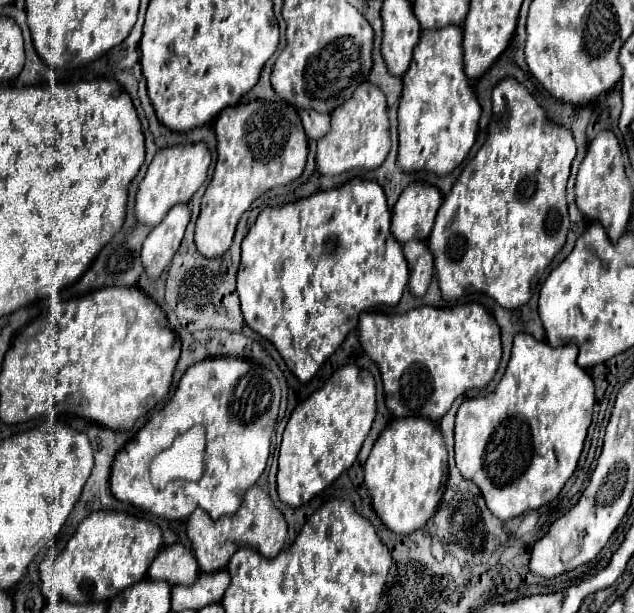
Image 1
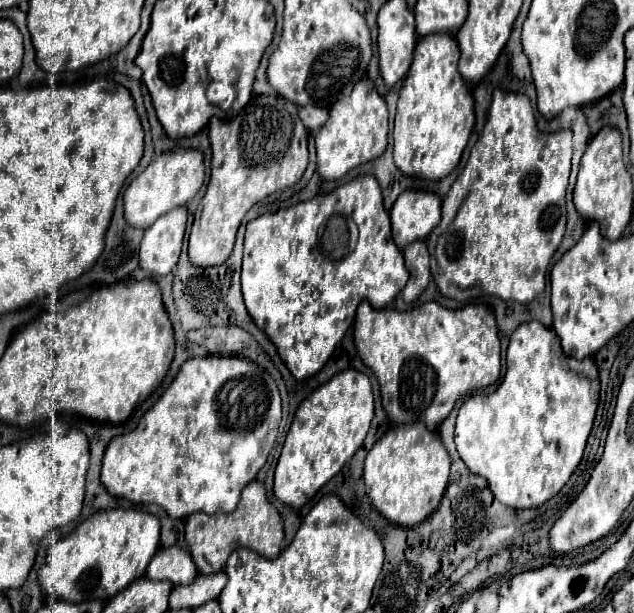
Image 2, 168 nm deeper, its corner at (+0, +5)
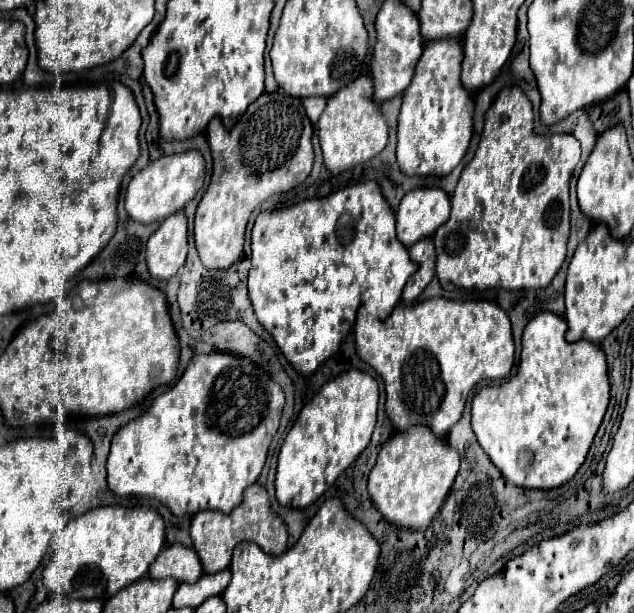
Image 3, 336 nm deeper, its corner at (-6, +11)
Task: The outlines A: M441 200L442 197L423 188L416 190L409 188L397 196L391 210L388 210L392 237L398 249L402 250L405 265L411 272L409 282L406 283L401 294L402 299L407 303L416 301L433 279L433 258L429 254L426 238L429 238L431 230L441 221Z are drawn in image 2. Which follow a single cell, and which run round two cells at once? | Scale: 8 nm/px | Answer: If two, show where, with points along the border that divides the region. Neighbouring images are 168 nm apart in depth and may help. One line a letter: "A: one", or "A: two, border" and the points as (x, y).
A: two, border (425, 240), (414, 239), (401, 249)

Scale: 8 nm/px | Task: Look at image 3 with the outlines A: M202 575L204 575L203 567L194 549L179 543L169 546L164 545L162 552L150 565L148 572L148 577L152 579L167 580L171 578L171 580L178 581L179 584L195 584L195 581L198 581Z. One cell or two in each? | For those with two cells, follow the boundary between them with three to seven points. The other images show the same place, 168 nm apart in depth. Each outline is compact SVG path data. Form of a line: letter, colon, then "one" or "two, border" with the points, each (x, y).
A: one

